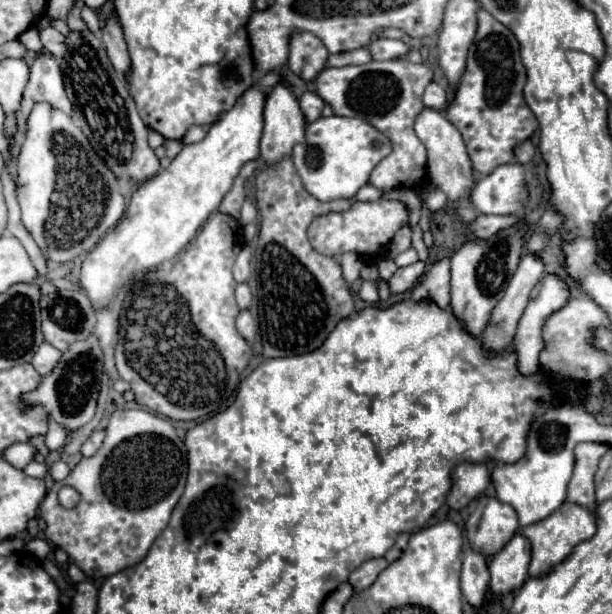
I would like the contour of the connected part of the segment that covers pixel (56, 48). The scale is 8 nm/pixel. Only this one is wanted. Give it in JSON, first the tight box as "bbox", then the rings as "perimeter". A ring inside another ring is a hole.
{"bbox":[39,27,65,57],"perimeter":[[[45,27],[45,29],[39,29],[39,37],[41,37],[41,43],[43,43],[43,49],[55,57],[61,57],[63,51],[65,51],[65,45],[63,45],[63,35],[57,31],[57,29],[51,29],[51,27]]]}

